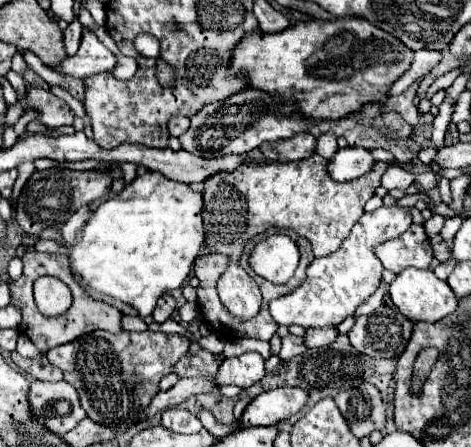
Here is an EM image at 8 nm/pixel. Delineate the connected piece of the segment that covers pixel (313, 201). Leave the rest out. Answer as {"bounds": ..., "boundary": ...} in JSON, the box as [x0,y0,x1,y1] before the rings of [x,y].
{"bounds":[202,155,390,319],"boundary":[[[312,155],[308,159],[292,163],[276,161],[242,165],[242,169],[236,169],[234,173],[216,173],[206,181],[202,211],[206,247],[230,257],[230,267],[218,281],[218,295],[232,315],[250,319],[260,311],[262,303],[256,281],[246,275],[242,267],[238,267],[246,241],[270,227],[280,227],[292,229],[300,237],[306,237],[312,243],[316,257],[334,253],[350,235],[354,223],[364,213],[364,203],[374,195],[384,171],[390,167],[390,163],[378,161],[370,169],[370,173],[348,183],[336,183],[328,177],[326,163],[328,161],[320,155]]]}

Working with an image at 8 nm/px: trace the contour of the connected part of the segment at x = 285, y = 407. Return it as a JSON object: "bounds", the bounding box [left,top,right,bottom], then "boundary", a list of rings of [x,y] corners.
{"bounds":[238,387,308,427],"boundary":[[[280,387],[274,391],[260,393],[244,409],[238,423],[242,427],[276,425],[276,423],[292,417],[294,413],[298,413],[304,407],[306,399],[308,399],[308,395],[304,393],[304,389],[296,389],[296,387]]]}

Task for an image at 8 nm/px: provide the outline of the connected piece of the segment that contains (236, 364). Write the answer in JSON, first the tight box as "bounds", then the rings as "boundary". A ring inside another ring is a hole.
{"bounds":[216,353,266,387],"boundary":[[[244,353],[238,357],[226,357],[216,373],[216,385],[250,387],[266,375],[264,359],[260,353]]]}

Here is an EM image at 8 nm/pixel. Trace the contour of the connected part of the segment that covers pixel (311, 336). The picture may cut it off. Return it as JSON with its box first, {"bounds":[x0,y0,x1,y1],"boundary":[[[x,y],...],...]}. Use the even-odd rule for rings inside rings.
{"bounds":[304,327,338,347],"boundary":[[[328,327],[328,329],[308,329],[304,335],[304,343],[306,347],[326,347],[330,345],[334,339],[338,337],[336,327]]]}

